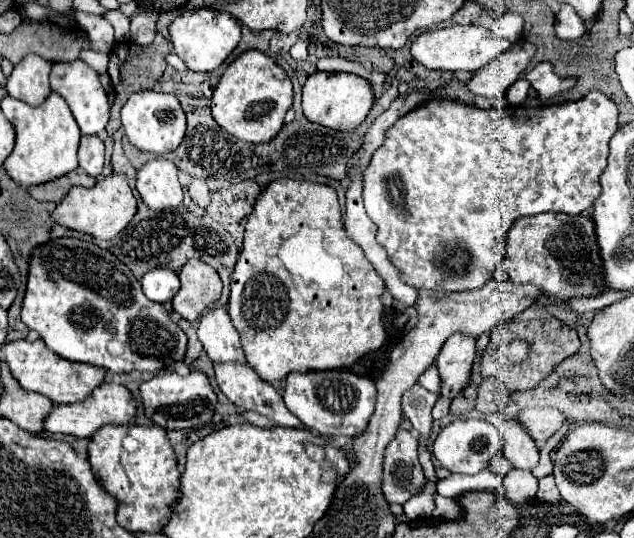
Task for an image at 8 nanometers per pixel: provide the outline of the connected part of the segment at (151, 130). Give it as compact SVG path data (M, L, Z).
M157 91L133 93L121 109L121 123L131 145L135 145L139 151L149 151L155 155L165 155L177 149L187 129L187 117L179 99L171 93L157 93Z

